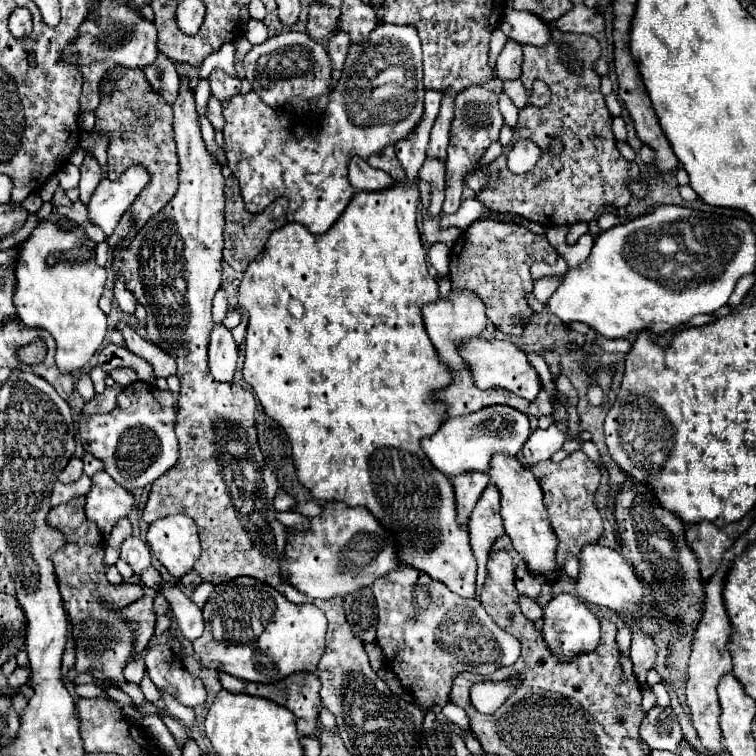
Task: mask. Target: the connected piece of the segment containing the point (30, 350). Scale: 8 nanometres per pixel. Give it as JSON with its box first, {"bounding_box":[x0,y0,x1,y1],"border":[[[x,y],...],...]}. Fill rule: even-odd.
{"bounding_box":[21,340,45,364],"border":[[[37,340],[37,344],[29,344],[25,348],[21,348],[21,358],[27,364],[37,364],[45,358],[45,344],[41,344],[41,340]]]}

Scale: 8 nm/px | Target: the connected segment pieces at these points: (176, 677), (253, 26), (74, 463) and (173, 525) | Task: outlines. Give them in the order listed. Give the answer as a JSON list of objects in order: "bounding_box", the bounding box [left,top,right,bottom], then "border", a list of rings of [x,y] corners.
[{"bounding_box":[145,632,207,708],"border":[[[171,632],[151,638],[145,666],[153,684],[159,690],[171,694],[183,706],[197,708],[205,702],[207,692],[203,682],[185,672],[181,662],[181,642],[171,636]]]},{"bounding_box":[245,20,269,44],"border":[[[249,20],[247,30],[245,30],[245,38],[251,44],[261,44],[261,42],[265,42],[269,38],[269,30],[261,20]]]},{"bounding_box":[61,458,83,484],"border":[[[71,458],[67,468],[61,472],[61,482],[71,484],[83,476],[83,460],[81,458]]]},{"bounding_box":[147,514,201,578],"border":[[[181,514],[165,516],[153,522],[147,530],[147,544],[153,556],[175,578],[189,572],[201,554],[197,524],[193,524],[189,516]]]}]

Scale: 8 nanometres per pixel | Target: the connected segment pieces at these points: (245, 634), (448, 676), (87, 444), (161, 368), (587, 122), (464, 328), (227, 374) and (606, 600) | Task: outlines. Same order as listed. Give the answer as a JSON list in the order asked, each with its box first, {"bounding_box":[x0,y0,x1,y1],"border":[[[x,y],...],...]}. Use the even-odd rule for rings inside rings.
[{"bounding_box":[193,576,325,682],"border":[[[249,576],[233,578],[227,584],[217,584],[213,594],[203,606],[205,632],[193,642],[195,654],[201,660],[201,666],[215,668],[229,676],[251,680],[251,682],[277,682],[293,672],[317,672],[317,662],[325,650],[325,614],[315,604],[293,604],[273,586],[253,580]]]},{"bounding_box":[373,564,521,710],"border":[[[403,564],[401,568],[389,572],[387,576],[375,580],[373,594],[379,610],[375,642],[383,648],[387,666],[397,674],[403,688],[413,694],[415,704],[421,710],[429,710],[433,706],[445,706],[449,702],[449,688],[457,672],[467,670],[489,676],[497,668],[513,664],[521,654],[521,642],[515,636],[503,632],[481,608],[481,602],[453,594],[443,582],[433,580],[429,574],[417,568],[407,568]]]},{"bounding_box":[79,382,179,490],"border":[[[133,382],[123,388],[123,392],[117,396],[117,408],[109,414],[91,416],[89,420],[81,416],[79,420],[83,448],[105,462],[105,472],[111,474],[111,478],[121,484],[127,490],[145,488],[147,484],[155,482],[163,472],[167,472],[179,456],[177,448],[177,436],[175,436],[175,398],[169,390],[159,390],[153,384],[145,382]]]},{"bounding_box":[117,320,177,378],"border":[[[121,320],[121,322],[117,324],[117,330],[123,334],[125,346],[127,346],[133,354],[145,358],[145,360],[153,366],[157,378],[167,378],[167,376],[175,374],[175,370],[177,370],[175,360],[173,360],[167,352],[163,352],[159,346],[143,340],[133,326],[129,326],[127,322]]]},{"bounding_box":[465,30,639,224],"border":[[[553,30],[553,40],[547,46],[523,46],[523,74],[521,74],[521,82],[525,84],[525,88],[531,88],[531,82],[535,78],[541,78],[543,82],[547,82],[547,86],[553,90],[553,100],[543,106],[525,106],[519,110],[519,122],[513,130],[513,138],[529,138],[533,140],[537,146],[541,146],[543,156],[539,158],[539,162],[533,166],[533,170],[525,172],[525,174],[513,174],[505,160],[507,160],[507,152],[513,146],[513,142],[505,148],[505,152],[493,162],[495,168],[489,168],[489,164],[477,164],[477,168],[473,172],[469,172],[465,176],[465,186],[469,186],[475,194],[475,198],[479,202],[483,202],[489,210],[493,212],[501,212],[501,214],[515,214],[515,216],[523,216],[527,220],[539,222],[539,224],[575,224],[581,220],[591,222],[599,210],[599,206],[603,204],[615,204],[617,208],[623,208],[629,204],[631,200],[631,190],[627,188],[625,180],[637,180],[639,178],[639,168],[635,162],[627,162],[615,148],[615,136],[611,132],[611,114],[605,106],[605,98],[599,90],[599,82],[601,78],[597,76],[597,72],[593,72],[593,62],[599,56],[599,42],[593,36],[587,34],[565,34],[565,32],[557,32]],[[561,46],[569,46],[569,52],[581,60],[581,72],[573,72],[563,60],[561,60]],[[551,136],[559,136],[565,144],[565,150],[561,156],[551,156],[547,152],[549,148],[549,138]]]},{"bounding_box":[423,290,487,372],"border":[[[453,290],[447,300],[439,298],[437,302],[427,304],[423,308],[423,320],[425,320],[427,334],[429,334],[435,350],[437,350],[439,360],[443,364],[447,364],[453,372],[459,370],[459,368],[469,368],[467,362],[459,356],[457,346],[465,338],[483,336],[483,332],[487,328],[487,316],[485,316],[485,306],[481,304],[481,300],[477,296],[473,296],[473,292],[457,292],[457,290]]]},{"bounding_box":[209,324,239,380],"border":[[[215,324],[209,342],[209,370],[215,380],[233,380],[239,348],[223,324]]]},{"bounding_box":[575,542,659,634],"border":[[[599,542],[585,544],[579,552],[579,578],[575,580],[575,590],[577,590],[579,598],[583,598],[587,602],[593,602],[597,606],[607,606],[615,612],[629,610],[647,634],[659,632],[659,626],[651,618],[635,614],[637,602],[643,596],[643,588],[641,588],[641,582],[639,582],[635,570],[633,570],[633,566],[617,550],[613,550],[609,546],[603,546]]]}]

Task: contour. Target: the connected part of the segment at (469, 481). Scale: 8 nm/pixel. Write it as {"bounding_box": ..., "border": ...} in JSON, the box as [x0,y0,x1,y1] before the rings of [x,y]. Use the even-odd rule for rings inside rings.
{"bounding_box":[453,474,489,528],"border":[[[465,474],[465,476],[457,476],[457,480],[453,480],[457,522],[461,526],[465,526],[465,528],[469,526],[471,512],[473,512],[477,500],[481,498],[487,482],[489,482],[489,474]]]}

